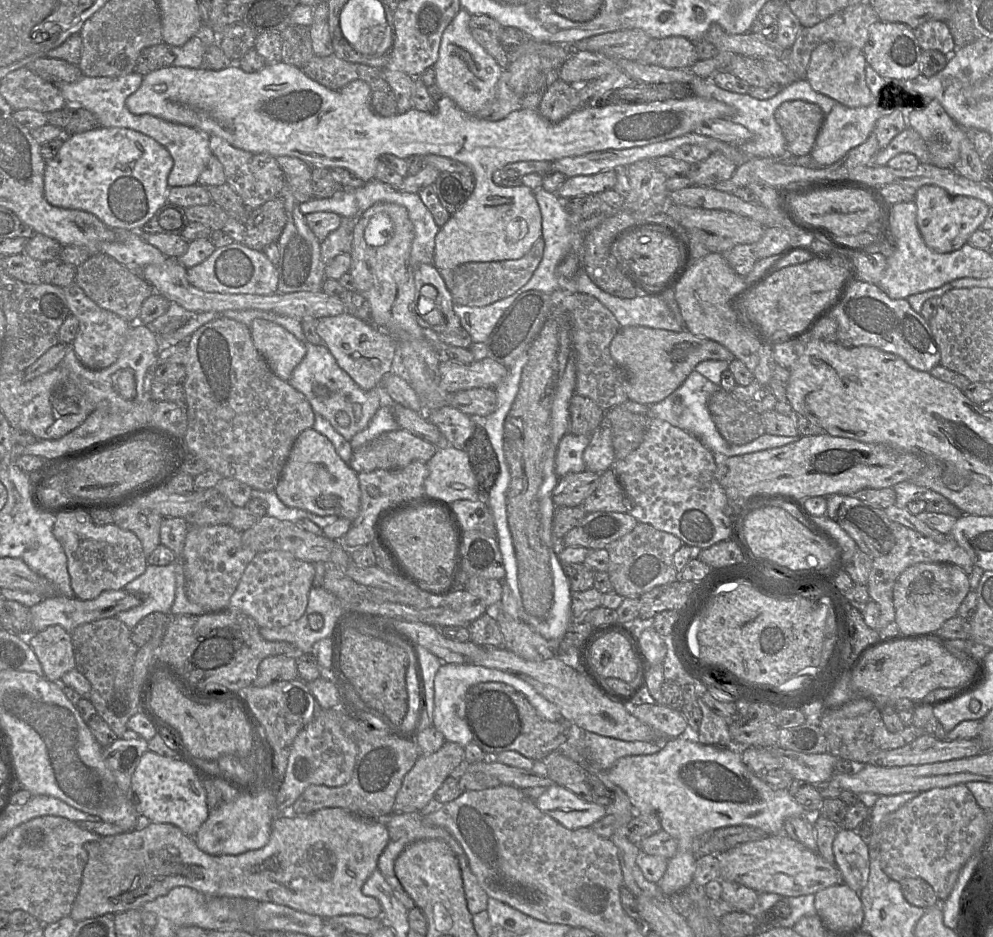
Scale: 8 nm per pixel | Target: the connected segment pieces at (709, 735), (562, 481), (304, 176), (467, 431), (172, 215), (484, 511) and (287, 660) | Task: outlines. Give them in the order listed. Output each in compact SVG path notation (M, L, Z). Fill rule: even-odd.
M699 693L698 705L702 712L702 721L697 732L697 741L719 748L735 747L729 733L729 720L715 714L704 703Z
M585 469L582 472L568 473L559 478L552 500L556 507L575 507L590 496L599 484L600 473Z
M280 156L277 159L286 181L286 188L293 194L300 203L305 203L312 198L312 167L301 159L290 156Z
M452 406L426 413L425 418L438 427L448 445L461 450L477 427L477 420Z
M167 201L142 227L141 233L181 235L188 224L185 209Z
M456 500L452 507L460 521L462 531L477 530L497 539L493 514L488 504L482 500Z
M276 655L264 658L252 685L265 687L277 681L289 681L299 678L296 658L287 655Z

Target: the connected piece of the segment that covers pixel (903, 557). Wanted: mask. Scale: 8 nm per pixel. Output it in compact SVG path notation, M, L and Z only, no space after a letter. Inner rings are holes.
M891 521L891 531L895 537L895 545L887 554L873 559L867 583L870 599L878 604L880 610L876 629L879 636L900 632L895 622L893 587L897 578L905 569L917 563L951 563L960 567L967 575L970 575L974 567L974 563L966 550L959 546L950 536L944 543L938 543L917 531L893 521Z

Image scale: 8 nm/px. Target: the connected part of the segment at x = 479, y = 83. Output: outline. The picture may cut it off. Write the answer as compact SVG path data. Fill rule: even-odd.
M461 8L442 34L438 59L433 68L443 95L449 97L462 111L475 114L495 98L496 85L502 68L473 38L470 29L471 14Z

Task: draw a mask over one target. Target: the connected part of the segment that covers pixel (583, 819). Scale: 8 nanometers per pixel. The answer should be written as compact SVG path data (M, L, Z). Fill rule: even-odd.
M557 784L547 787L534 803L542 812L571 830L590 827L607 814L607 807L588 802Z

